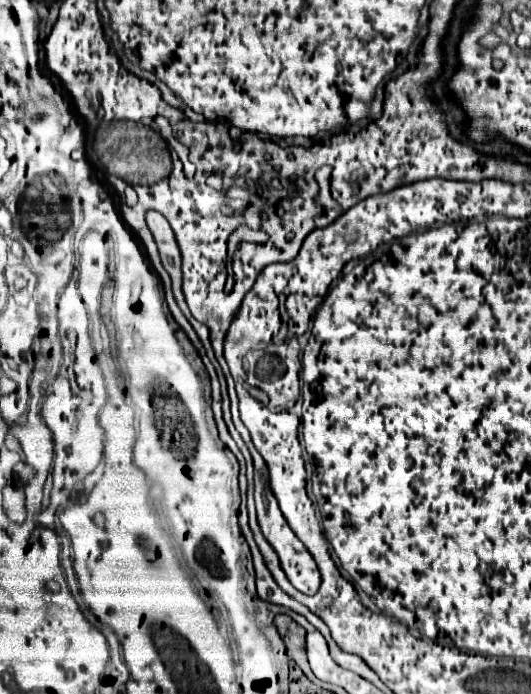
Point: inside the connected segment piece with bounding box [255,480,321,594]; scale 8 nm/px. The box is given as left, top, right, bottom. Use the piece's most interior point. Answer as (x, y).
(300, 567)

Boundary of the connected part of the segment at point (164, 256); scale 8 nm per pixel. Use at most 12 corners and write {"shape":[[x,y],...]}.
{"shape":[[147,212],[147,226],[157,242],[163,268],[173,280],[173,294],[191,320],[183,296],[181,250],[167,218]]}

